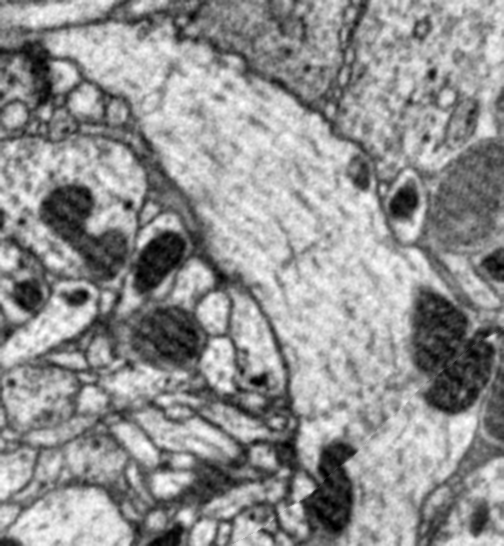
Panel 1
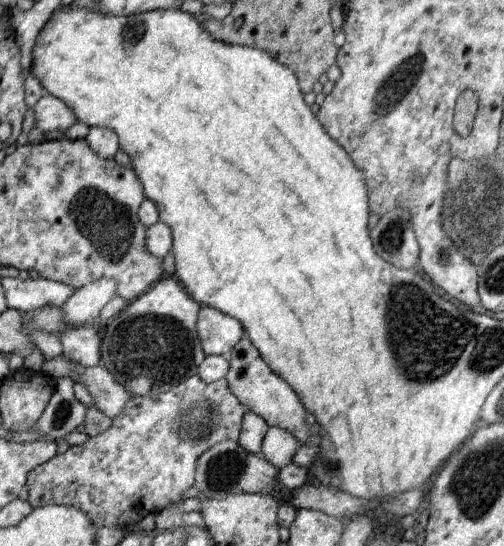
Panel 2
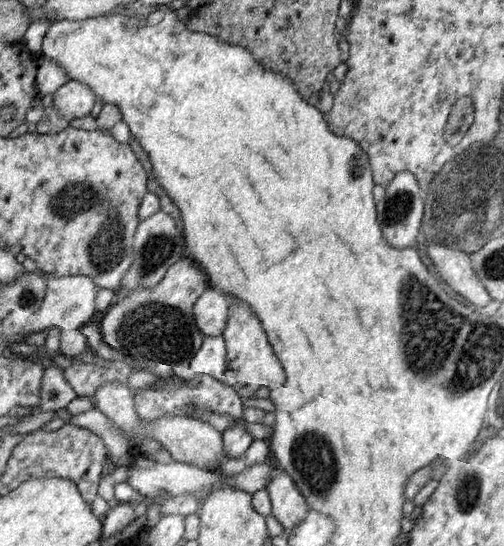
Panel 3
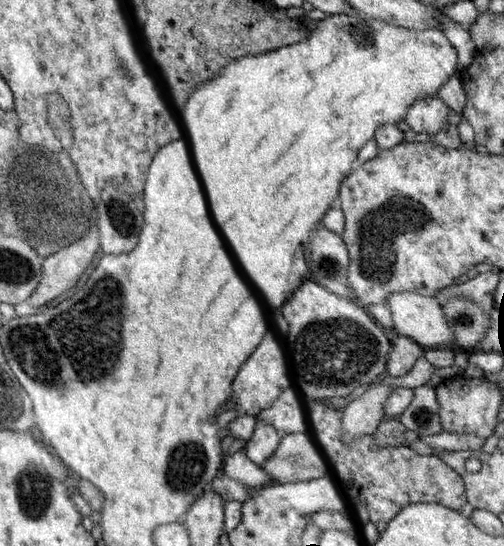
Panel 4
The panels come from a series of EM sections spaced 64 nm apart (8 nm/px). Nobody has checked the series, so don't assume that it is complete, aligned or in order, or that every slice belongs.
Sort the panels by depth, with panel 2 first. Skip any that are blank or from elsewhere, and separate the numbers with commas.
2, 4, 3, 1

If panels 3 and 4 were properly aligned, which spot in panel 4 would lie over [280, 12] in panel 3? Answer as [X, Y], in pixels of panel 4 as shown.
[208, 28]

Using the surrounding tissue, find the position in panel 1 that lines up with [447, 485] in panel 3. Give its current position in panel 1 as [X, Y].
[457, 505]

